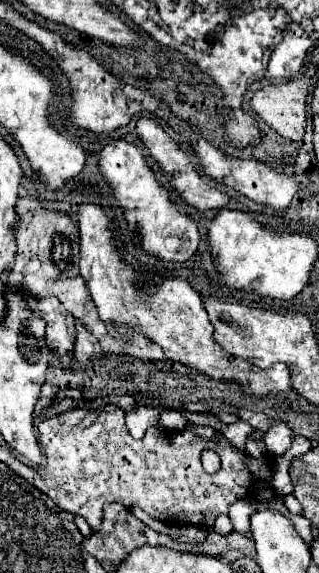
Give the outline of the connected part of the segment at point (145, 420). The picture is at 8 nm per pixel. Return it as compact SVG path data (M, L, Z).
M137 403L131 411L125 411L125 423L127 423L127 431L131 433L131 437L141 439L147 427L157 425L159 415L163 411L169 411L169 407L155 407L147 403Z

